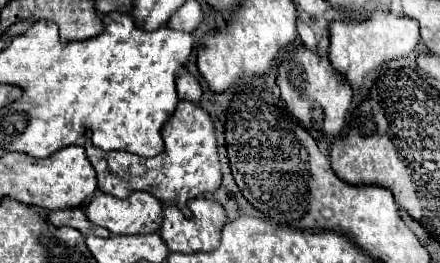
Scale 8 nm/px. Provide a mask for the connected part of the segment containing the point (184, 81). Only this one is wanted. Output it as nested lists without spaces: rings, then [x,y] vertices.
[[[183,72],[177,76],[177,94],[181,100],[189,100],[189,102],[199,102],[201,98],[201,86],[197,82],[195,76],[191,76],[189,72]]]

